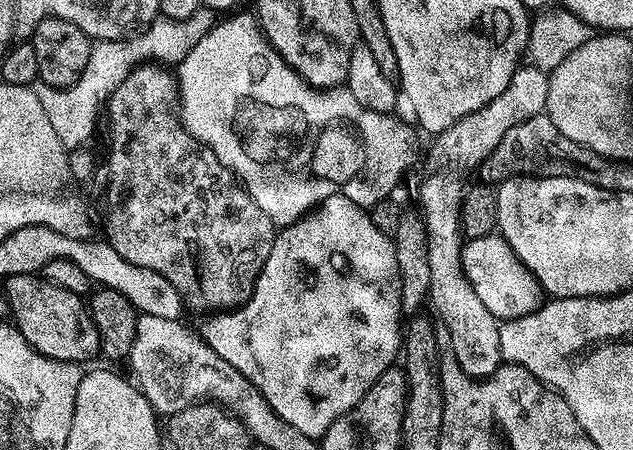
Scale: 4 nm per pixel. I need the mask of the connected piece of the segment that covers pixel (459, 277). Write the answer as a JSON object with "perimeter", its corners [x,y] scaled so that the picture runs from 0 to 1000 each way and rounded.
{"perimeter":[[[820,144],[804,178],[804,189],[785,216],[779,216],[763,240],[752,249],[728,260],[719,276],[709,278],[701,291],[692,293],[675,336],[675,391],[662,407],[662,451],[665,476],[675,502],[675,533],[678,536],[678,624],[681,644],[678,649],[678,673],[687,680],[686,698],[692,716],[703,731],[709,731],[712,751],[711,771],[722,793],[722,802],[738,833],[749,833],[752,840],[763,840],[776,833],[777,827],[796,804],[795,749],[791,742],[791,718],[782,709],[777,696],[768,687],[765,671],[754,660],[754,649],[742,631],[731,596],[730,571],[735,533],[725,496],[731,464],[731,442],[738,436],[741,400],[747,382],[785,331],[791,304],[804,296],[814,278],[823,278],[844,256],[855,256],[863,249],[864,218],[867,216],[867,167],[866,160],[840,144]]]}

